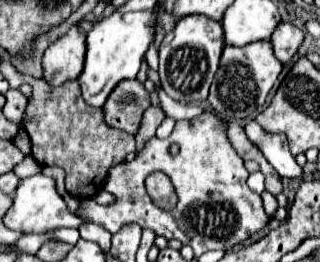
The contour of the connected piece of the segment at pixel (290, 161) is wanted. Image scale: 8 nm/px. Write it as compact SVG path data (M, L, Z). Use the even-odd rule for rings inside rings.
M251 121L245 127L245 133L249 141L263 153L263 157L271 163L271 167L281 175L281 177L299 177L303 171L295 163L295 157L291 155L287 147L287 139L281 133L267 133L263 131L255 121Z

